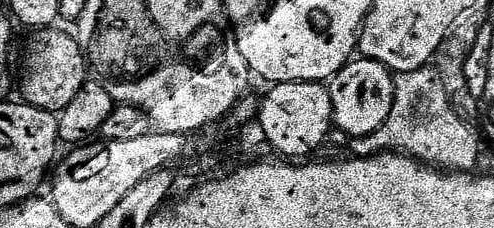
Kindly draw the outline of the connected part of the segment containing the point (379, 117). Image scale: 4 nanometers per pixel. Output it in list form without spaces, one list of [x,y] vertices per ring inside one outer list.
[[[366,57],[356,58],[347,64],[338,75],[330,80],[329,90],[331,93],[331,104],[333,105],[333,123],[348,135],[351,141],[363,139],[366,135],[373,134],[389,117],[389,109],[393,109],[393,97],[395,96],[395,80],[392,72]]]

